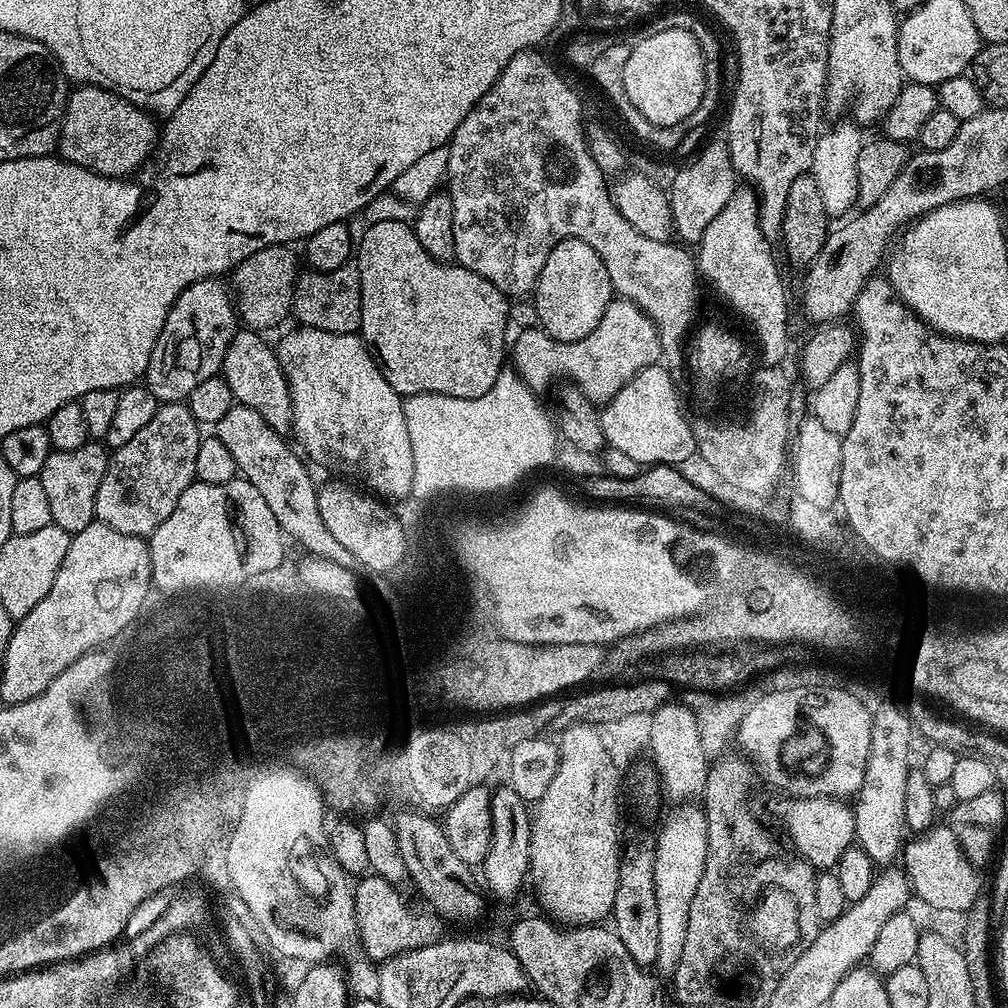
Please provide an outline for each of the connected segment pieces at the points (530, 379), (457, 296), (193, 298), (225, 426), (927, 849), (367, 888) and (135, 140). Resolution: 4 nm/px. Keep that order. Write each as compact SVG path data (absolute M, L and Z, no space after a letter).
M614 298L608 303L606 314L602 314L602 322L598 322L598 326L594 326L594 330L590 330L590 334L586 334L586 338L578 342L563 344L550 338L536 326L523 329L519 335L520 337L516 341L513 339L510 344L510 364L526 382L526 386L530 386L537 394L543 394L555 380L565 380L576 385L578 390L582 390L582 394L586 394L586 398L590 398L597 406L607 404L614 398L614 394L618 394L618 390L622 390L622 386L626 386L626 382L630 382L630 378L634 378L634 374L638 374L646 366L657 363L662 356L660 335L652 319L637 304L619 298Z
M374 222L365 229L358 236L362 294L359 335L363 336L368 351L375 356L376 365L382 370L386 382L401 398L427 392L456 402L482 398L506 366L509 297L500 292L498 286L486 282L486 278L474 274L474 270L466 270L455 262L441 262L426 254L411 223Z
M209 278L186 286L186 290L178 294L172 309L166 314L162 334L158 334L158 342L154 342L146 373L146 387L156 401L165 404L187 401L194 386L206 382L206 378L217 375L223 369L224 355L238 331L238 317L233 293L225 285L224 289L220 283L219 279Z
M236 404L214 425L214 434L222 442L222 446L226 446L230 454L234 454L237 473L248 480L250 486L258 490L258 494L262 494L274 518L278 518L278 526L285 537L292 539L293 536L305 548L305 553L320 556L343 568L357 567L350 550L346 550L346 546L342 546L342 542L338 542L338 538L334 538L334 534L326 530L326 522L322 522L316 497L318 488L315 483L312 485L312 476L307 468L309 465L299 455L296 457L292 453L293 445L288 445L284 441L285 437L275 432L266 418L262 418L262 414L244 404Z
M933 826L926 832L922 832L911 837L903 845L902 848L902 869L911 884L911 891L914 893L915 899L920 899L922 903L929 904L932 908L937 908L940 912L960 912L967 913L970 906L974 906L974 902L982 894L980 888L981 873L966 858L966 854L962 854L960 846L960 837L951 827L940 828L941 826Z
M368 874L360 882L360 885L358 883L355 885L353 902L354 910L356 911L356 932L359 936L358 944L361 949L364 947L363 955L367 959L373 962L383 962L400 952L409 952L412 948L421 948L427 944L435 944L437 940L445 935L445 921L441 920L431 907L419 906L420 908L415 908L414 905L407 904L400 897L401 889L397 885L386 882L386 878Z
M82 84L73 87L64 104L64 116L60 120L60 143L58 155L70 164L77 164L86 170L96 172L109 178L128 178L139 173L148 163L157 143L158 124L155 124L153 113L134 106L126 98L114 94L105 88L93 84Z

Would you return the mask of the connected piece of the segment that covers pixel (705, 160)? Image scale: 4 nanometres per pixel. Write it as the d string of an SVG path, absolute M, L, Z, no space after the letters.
M727 143L708 144L685 168L677 167L677 178L668 192L675 235L681 236L679 239L688 246L699 242L706 226L710 226L710 222L714 222L715 216L721 212L722 206L730 202L737 187L738 177L732 165Z

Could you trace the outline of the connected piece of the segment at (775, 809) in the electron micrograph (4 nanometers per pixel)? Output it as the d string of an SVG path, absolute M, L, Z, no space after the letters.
M830 796L818 798L780 798L777 804L769 806L773 818L784 827L788 835L791 851L799 859L817 870L835 869L836 863L848 848L853 847L856 839L853 809L847 803Z

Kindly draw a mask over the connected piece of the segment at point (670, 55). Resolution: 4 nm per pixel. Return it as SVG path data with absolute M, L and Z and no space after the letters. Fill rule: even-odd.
M660 26L657 32L635 41L622 70L623 85L634 107L654 126L674 126L698 109L704 92L702 50L684 28Z

